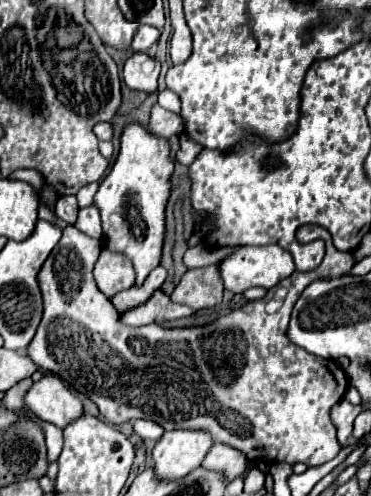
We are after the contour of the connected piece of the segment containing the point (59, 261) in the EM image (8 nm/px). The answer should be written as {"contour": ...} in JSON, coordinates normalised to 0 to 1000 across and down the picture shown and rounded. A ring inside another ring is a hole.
{"contour":[[[183,454],[167,462],[167,482],[140,502],[102,550],[119,631],[102,667],[75,696],[75,716],[108,744],[156,756],[210,792],[243,800],[264,817],[275,841],[307,857],[356,845],[404,845],[437,857],[447,869],[561,869],[577,893],[620,897],[685,933],[695,933],[695,925],[712,925],[717,933],[765,929],[782,938],[868,938],[916,913],[906,861],[895,857],[884,829],[900,813],[911,813],[927,800],[938,764],[900,724],[852,720],[841,712],[825,712],[814,700],[792,696],[771,679],[771,659],[782,627],[814,595],[814,587],[852,563],[889,563],[943,550],[943,542],[954,538],[954,514],[938,506],[911,506],[895,490],[895,474],[857,454],[803,458],[798,482],[809,490],[873,482],[879,518],[868,534],[825,550],[792,546],[755,575],[728,583],[712,603],[685,607],[685,623],[674,631],[636,623],[561,659],[523,663],[442,663],[420,651],[399,659],[340,663],[340,655],[318,655],[318,627],[302,619],[296,603],[264,587],[259,567],[248,558],[248,542],[275,506],[270,486],[226,474],[199,454]],[[744,583],[771,587],[760,619],[739,631],[717,631],[717,611],[739,599]]]}

